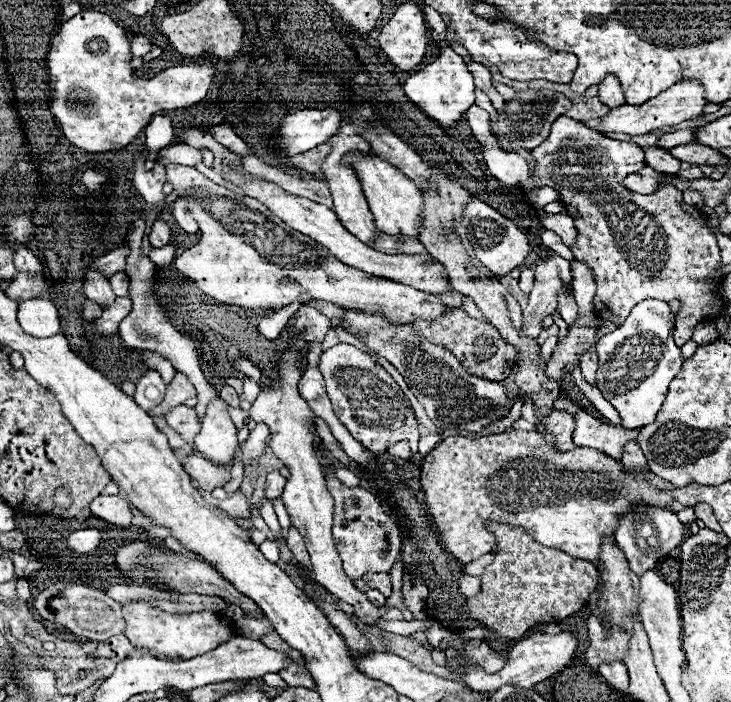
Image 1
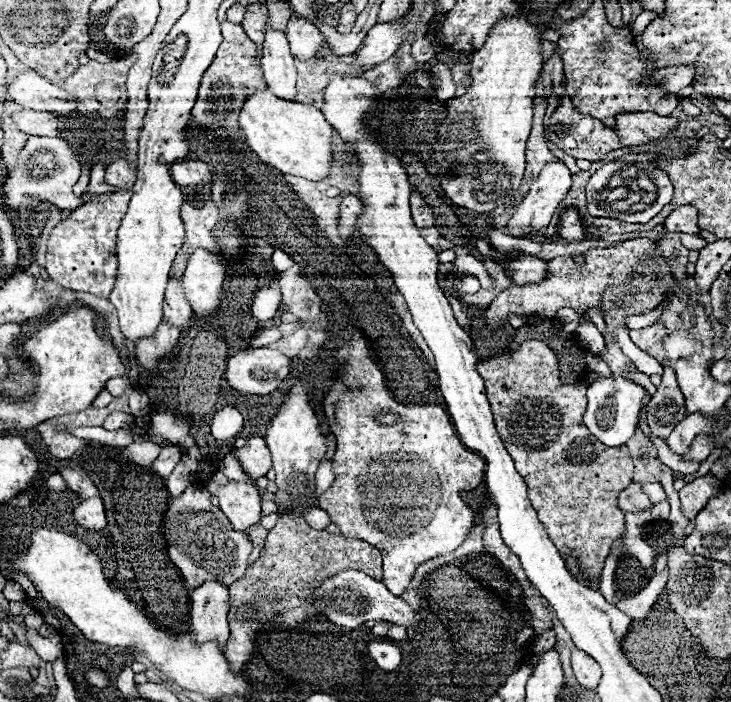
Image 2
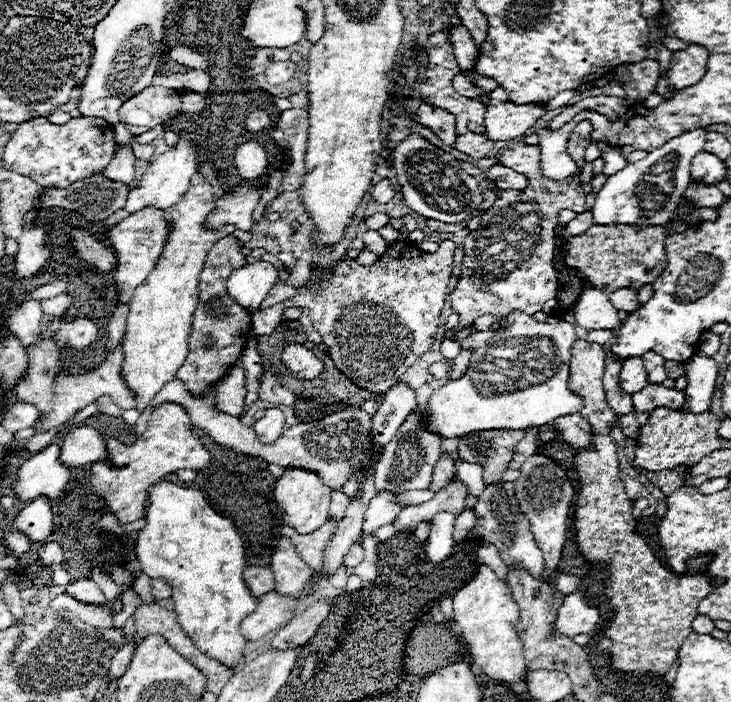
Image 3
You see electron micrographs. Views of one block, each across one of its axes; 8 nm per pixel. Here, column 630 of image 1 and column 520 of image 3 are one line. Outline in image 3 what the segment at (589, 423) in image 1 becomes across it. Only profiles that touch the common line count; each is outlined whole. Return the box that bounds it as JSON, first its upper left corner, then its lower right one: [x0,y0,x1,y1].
[466,430,524,486]

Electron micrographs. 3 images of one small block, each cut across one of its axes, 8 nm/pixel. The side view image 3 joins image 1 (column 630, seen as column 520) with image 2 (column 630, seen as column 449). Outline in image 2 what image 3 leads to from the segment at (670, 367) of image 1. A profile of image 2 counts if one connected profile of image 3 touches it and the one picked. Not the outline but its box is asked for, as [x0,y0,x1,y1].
[584,374,644,446]

